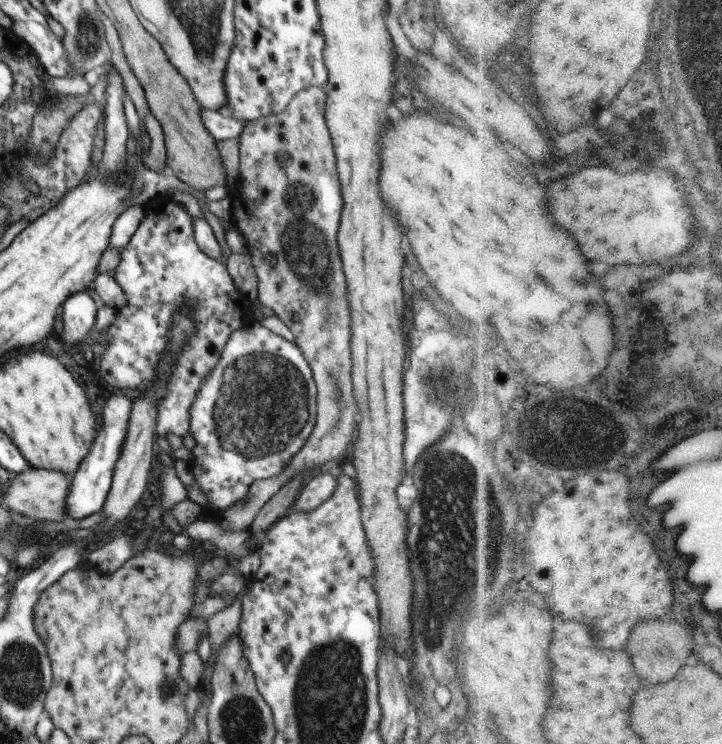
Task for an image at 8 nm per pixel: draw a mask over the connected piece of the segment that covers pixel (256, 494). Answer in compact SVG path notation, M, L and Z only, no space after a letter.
M325 88L302 89L294 95L284 112L246 123L238 138L239 166L236 170L239 173L240 188L242 188L239 196L245 203L249 224L252 226L252 234L246 234L245 238L256 272L254 281L258 289L258 304L272 308L272 296L274 296L278 302L280 298L282 302L286 302L284 308L278 306L274 310L288 310L288 304L292 302L300 304L306 310L306 314L312 314L318 310L318 316L304 316L304 320L298 318L296 326L292 326L292 328L300 328L300 336L296 330L294 342L306 357L317 386L317 419L314 430L302 450L294 455L280 475L272 479L254 481L247 500L236 503L218 515L216 523L225 531L249 529L264 503L270 500L294 475L300 471L311 472L332 458L340 457L352 442L354 430L358 426L358 418L356 418L358 410L354 404L354 392L352 392L352 380L350 380L350 368L352 368L350 308L346 302L346 278L342 272L340 250L336 244L336 232L338 232L344 201L332 137L325 119L326 101Z

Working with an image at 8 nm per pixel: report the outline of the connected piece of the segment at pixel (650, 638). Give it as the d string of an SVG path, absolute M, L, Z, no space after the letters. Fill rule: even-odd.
M660 622L658 626L650 628L648 624L640 624L640 628L636 628L636 636L632 636L630 644L628 644L628 652L632 654L636 672L640 672L640 678L644 682L648 682L648 686L652 684L666 684L670 680L674 680L679 675L679 671L686 665L688 658L695 652L696 639L692 628L675 622Z

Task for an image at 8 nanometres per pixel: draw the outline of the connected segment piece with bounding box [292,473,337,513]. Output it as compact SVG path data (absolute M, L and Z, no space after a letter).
M322 473L320 476L312 478L293 503L292 510L300 513L313 511L317 506L331 498L336 487L337 479L330 473Z

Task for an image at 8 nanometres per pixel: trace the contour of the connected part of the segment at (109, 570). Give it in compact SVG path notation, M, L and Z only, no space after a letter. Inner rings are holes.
M124 535L116 536L110 542L106 540L96 550L86 552L86 564L93 566L102 574L111 575L136 554L131 545L132 539L133 537Z

